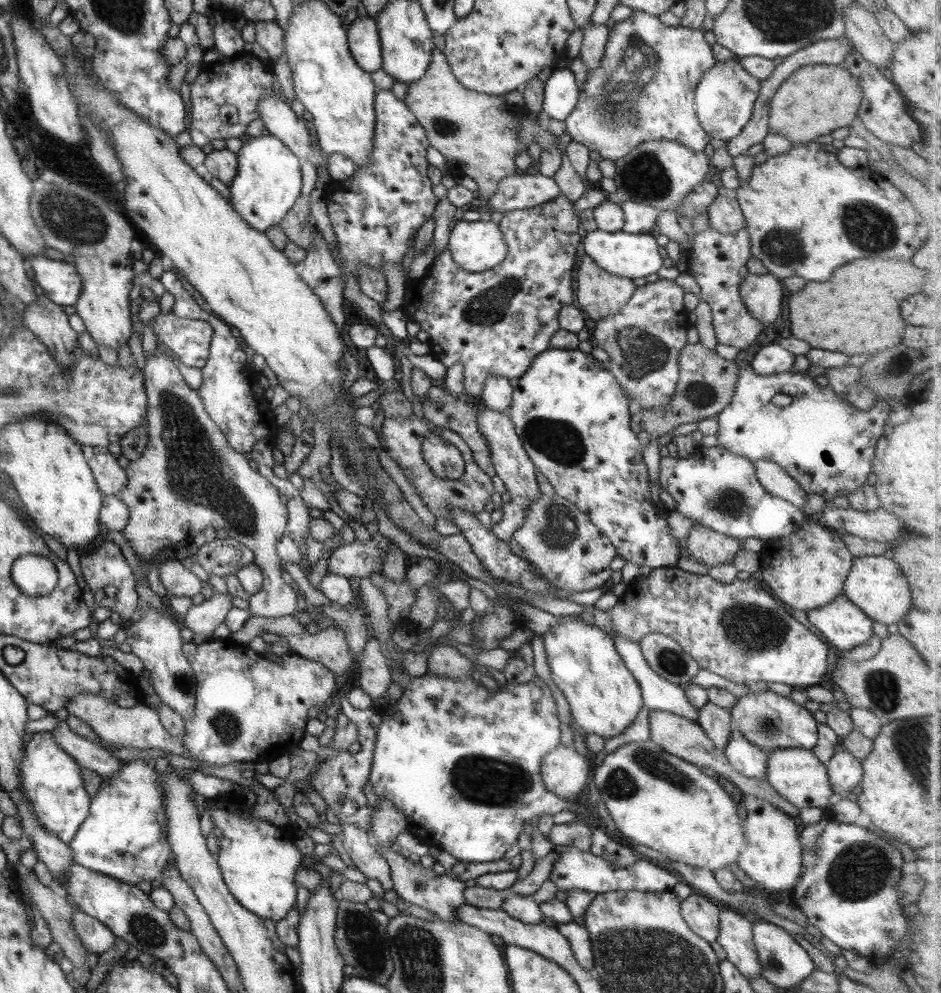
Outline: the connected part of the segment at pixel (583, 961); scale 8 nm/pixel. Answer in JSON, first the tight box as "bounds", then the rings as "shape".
{"bounds":[556,921,597,975],"shape":[[[581,921],[557,924],[556,928],[569,940],[572,952],[579,965],[592,975],[597,975],[590,933]]]}

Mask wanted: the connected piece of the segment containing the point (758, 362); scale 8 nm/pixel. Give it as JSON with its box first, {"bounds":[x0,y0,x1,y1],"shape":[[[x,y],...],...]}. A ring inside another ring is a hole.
{"bounds":[751,343,796,374],"shape":[[[769,343],[756,352],[751,365],[758,374],[778,374],[792,370],[794,358],[796,358],[796,355],[790,350],[777,343]]]}

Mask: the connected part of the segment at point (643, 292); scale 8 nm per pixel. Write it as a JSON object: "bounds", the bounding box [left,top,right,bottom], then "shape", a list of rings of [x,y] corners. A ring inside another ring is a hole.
{"bounds":[590,279,690,408],"shape":[[[658,279],[636,287],[626,306],[606,319],[590,324],[590,339],[594,346],[602,347],[609,354],[607,369],[616,377],[627,397],[639,401],[642,408],[665,407],[669,405],[672,393],[679,379],[678,359],[682,348],[688,343],[686,332],[690,329],[689,316],[683,301],[685,292],[673,280]]]}

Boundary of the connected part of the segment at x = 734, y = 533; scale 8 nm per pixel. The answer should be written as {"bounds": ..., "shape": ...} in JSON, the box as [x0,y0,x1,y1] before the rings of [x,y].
{"bounds":[659,445,808,542],"shape":[[[720,445],[697,449],[688,458],[672,458],[665,453],[659,466],[659,480],[674,499],[675,512],[692,523],[710,528],[732,539],[760,539],[766,542],[797,532],[808,515],[794,504],[771,495],[757,479],[751,460],[736,456]]]}

